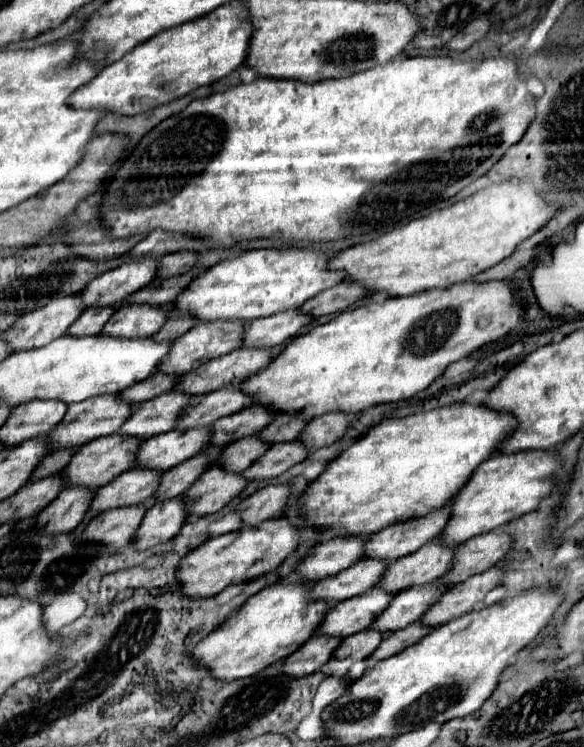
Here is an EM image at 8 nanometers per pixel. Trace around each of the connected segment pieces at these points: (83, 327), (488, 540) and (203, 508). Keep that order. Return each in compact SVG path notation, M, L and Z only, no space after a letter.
M101 307L101 309L85 309L73 325L69 325L67 335L73 337L87 337L87 335L97 335L101 333L105 321L113 315L113 307Z
M491 531L477 535L457 545L449 571L443 577L439 577L435 583L453 587L477 573L483 573L489 567L493 567L499 559L503 559L509 547L511 547L511 537L507 533Z
M211 465L187 491L185 507L189 515L209 515L225 507L235 495L245 489L247 481L217 465Z

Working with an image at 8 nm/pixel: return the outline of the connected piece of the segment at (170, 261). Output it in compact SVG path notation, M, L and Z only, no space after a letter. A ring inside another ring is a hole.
M189 251L163 255L163 257L161 257L161 263L159 263L159 269L157 269L157 277L167 279L167 277L183 275L183 273L187 273L189 269L193 269L195 261L197 261L197 253L189 253Z

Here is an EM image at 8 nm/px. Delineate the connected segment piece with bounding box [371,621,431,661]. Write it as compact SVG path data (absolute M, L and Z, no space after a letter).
M417 621L417 623L413 623L413 625L405 627L405 629L399 629L399 631L391 633L389 637L385 635L383 641L381 641L381 645L371 653L371 657L377 659L377 661L389 659L391 655L397 655L399 651L403 651L403 649L407 649L409 645L417 643L419 639L423 639L429 631L431 631L431 627L425 627L425 625L421 625L421 623Z

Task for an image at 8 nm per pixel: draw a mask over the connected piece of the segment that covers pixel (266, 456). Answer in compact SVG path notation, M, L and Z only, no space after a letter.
M299 441L289 443L277 443L271 445L249 469L245 469L241 475L247 481L261 481L261 479L273 479L293 467L295 463L301 463L307 457L307 449Z

